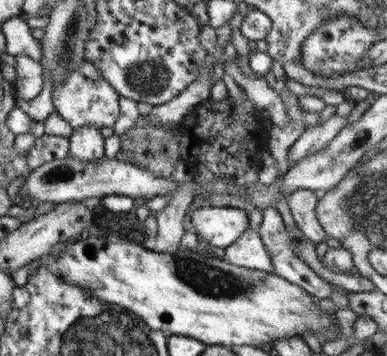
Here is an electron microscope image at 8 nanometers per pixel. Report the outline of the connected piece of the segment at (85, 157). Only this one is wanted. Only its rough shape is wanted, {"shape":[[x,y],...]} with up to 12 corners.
{"shape":[[94,125],[68,137],[68,155],[82,162],[101,159],[103,138]]}

